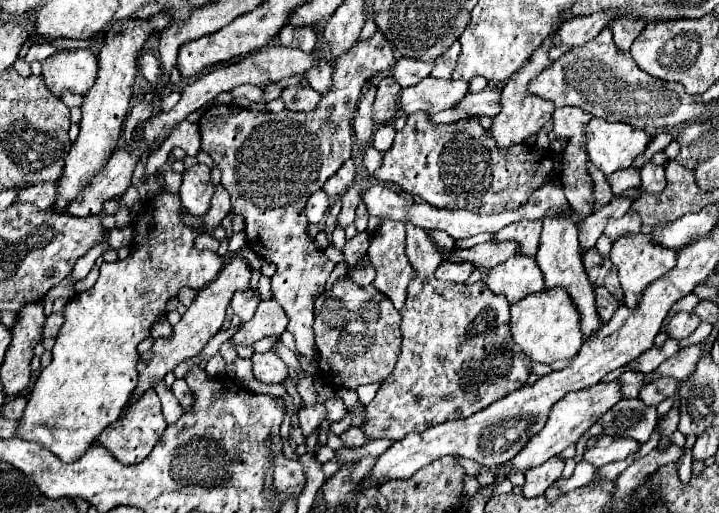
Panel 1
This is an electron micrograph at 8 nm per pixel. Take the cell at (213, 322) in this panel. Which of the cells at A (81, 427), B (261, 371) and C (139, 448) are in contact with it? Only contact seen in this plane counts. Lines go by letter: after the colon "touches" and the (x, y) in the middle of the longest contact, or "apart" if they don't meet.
A: touches (136, 382)
B: apart
C: touches (139, 397)

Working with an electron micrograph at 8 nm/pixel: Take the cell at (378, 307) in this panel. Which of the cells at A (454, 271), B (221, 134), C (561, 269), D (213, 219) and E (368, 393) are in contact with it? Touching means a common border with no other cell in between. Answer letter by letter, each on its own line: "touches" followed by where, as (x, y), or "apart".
A: apart
B: touches (313, 329)
C: apart
D: apart
E: touches (368, 383)

